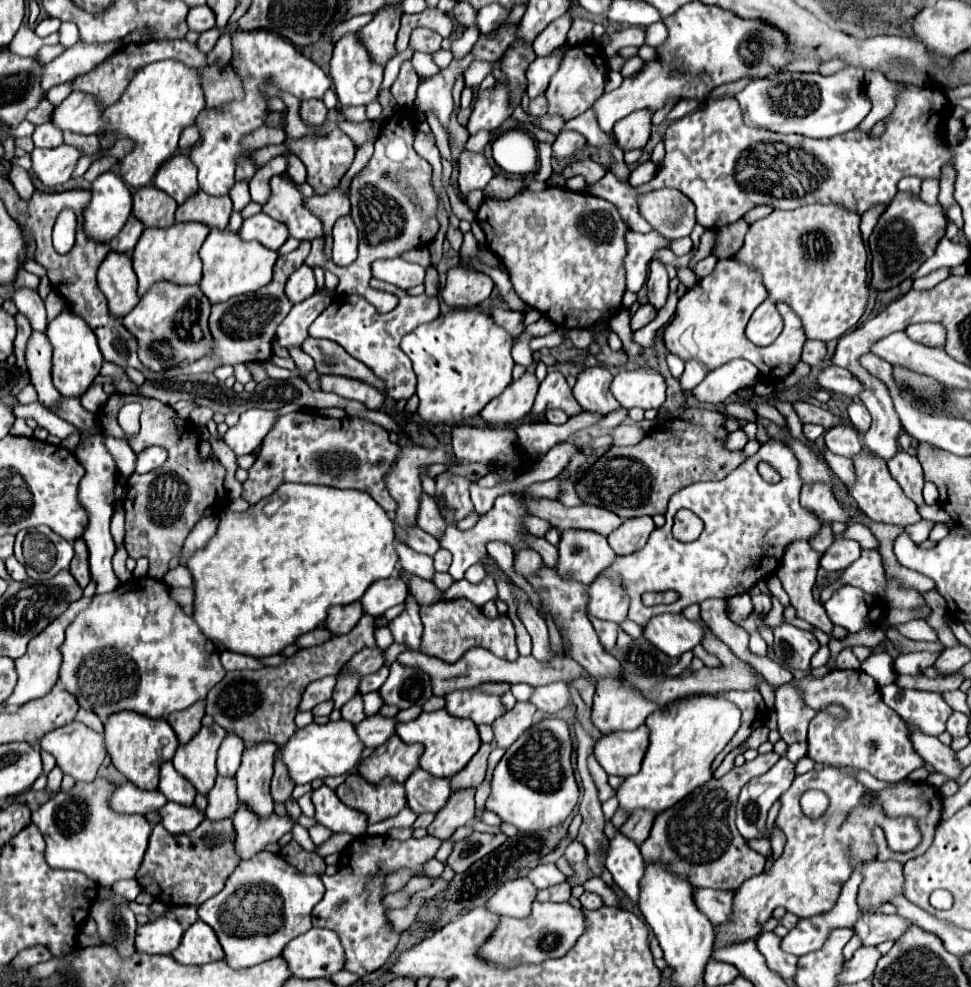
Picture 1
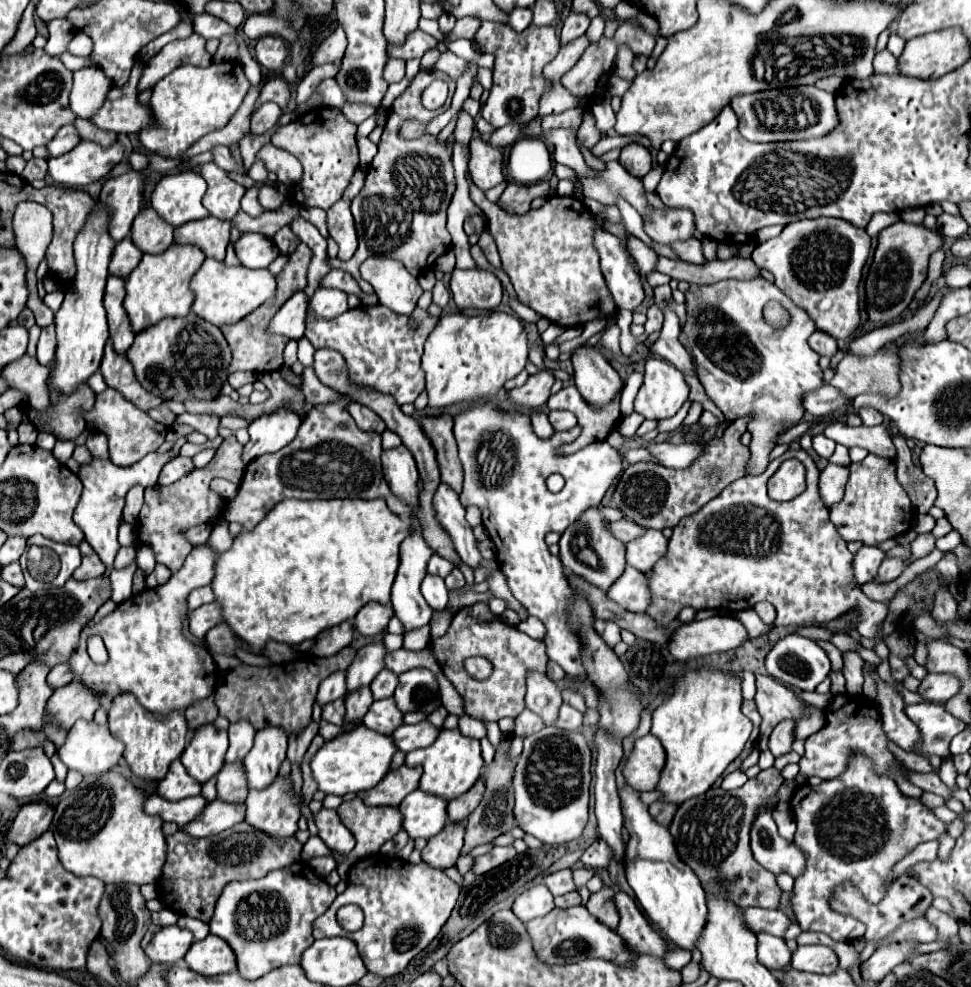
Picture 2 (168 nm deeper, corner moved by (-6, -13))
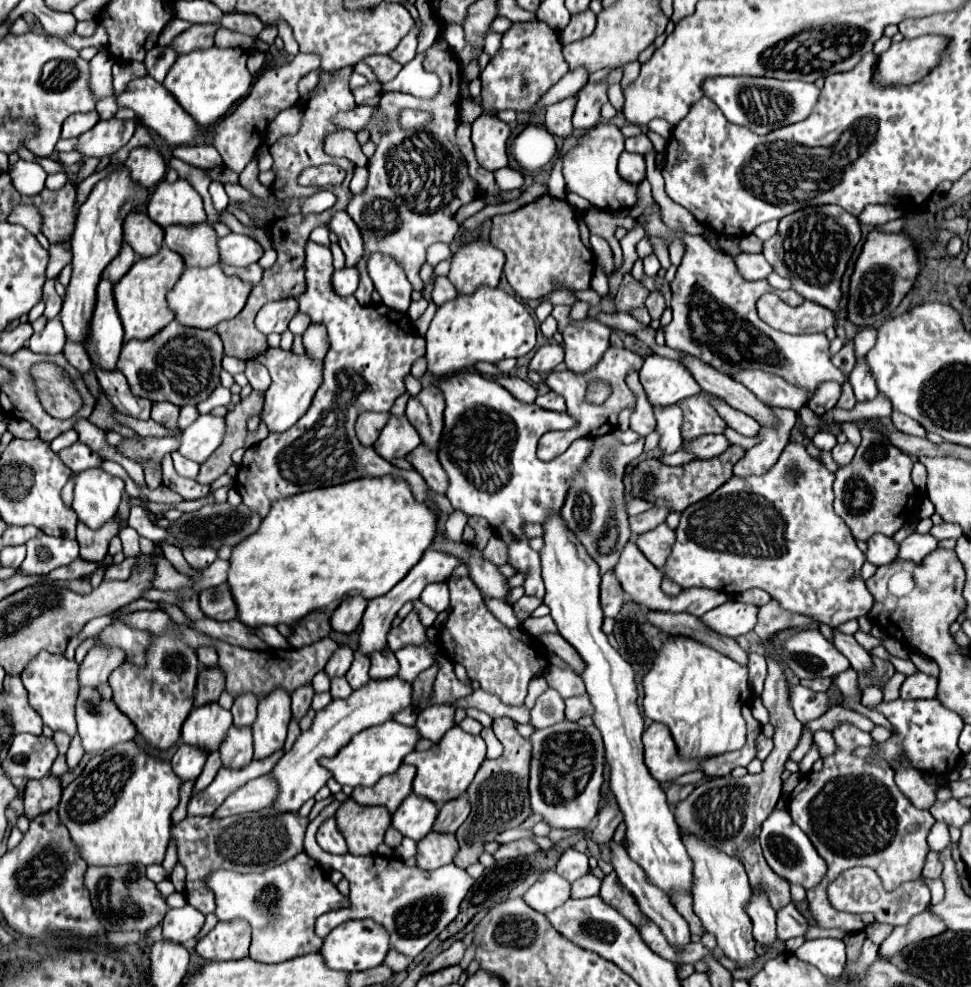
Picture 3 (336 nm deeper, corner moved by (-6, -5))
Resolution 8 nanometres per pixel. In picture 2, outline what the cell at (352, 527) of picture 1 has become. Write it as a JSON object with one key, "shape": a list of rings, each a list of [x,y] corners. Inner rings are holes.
{"shape":[[[284,499],[258,523],[258,527],[254,531],[242,531],[234,539],[232,547],[218,557],[216,575],[212,579],[212,589],[214,589],[216,601],[224,607],[226,623],[242,641],[248,643],[250,651],[260,651],[266,645],[266,641],[270,641],[270,639],[288,643],[288,645],[298,645],[306,639],[314,639],[326,627],[334,627],[342,621],[350,621],[352,615],[356,615],[356,611],[370,601],[390,603],[390,591],[392,591],[392,583],[396,577],[396,567],[400,563],[400,543],[406,539],[406,535],[410,531],[412,531],[410,517],[402,519],[400,515],[394,515],[388,509],[384,499],[370,499],[370,501],[368,499]]]}

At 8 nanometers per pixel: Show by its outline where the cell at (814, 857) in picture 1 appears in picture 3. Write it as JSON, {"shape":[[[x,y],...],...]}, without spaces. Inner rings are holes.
{"shape":[[[838,725],[834,731],[836,751],[824,757],[824,769],[820,773],[808,773],[800,777],[800,783],[790,793],[790,815],[792,821],[810,837],[818,855],[826,861],[828,871],[824,879],[806,891],[808,907],[814,923],[824,929],[842,929],[844,933],[856,933],[874,923],[870,913],[852,915],[830,907],[826,887],[844,869],[864,865],[880,873],[886,891],[894,891],[900,883],[920,877],[924,857],[930,851],[926,837],[936,823],[930,811],[918,809],[912,801],[896,787],[894,771],[884,759],[858,757],[858,747],[874,747],[876,741],[870,733],[860,731],[854,725]]]}

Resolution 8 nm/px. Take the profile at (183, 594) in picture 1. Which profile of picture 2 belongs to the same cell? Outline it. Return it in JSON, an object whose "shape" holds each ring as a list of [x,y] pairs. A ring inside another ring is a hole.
{"shape":[[[216,601],[208,605],[200,605],[196,611],[190,613],[190,631],[194,637],[202,639],[208,629],[220,623],[224,623],[224,617],[222,617],[222,607]]]}

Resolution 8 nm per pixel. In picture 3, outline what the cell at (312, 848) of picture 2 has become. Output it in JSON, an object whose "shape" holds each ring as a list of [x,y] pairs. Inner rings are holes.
{"shape":[[[330,803],[306,829],[304,837],[304,851],[315,861],[328,863],[334,870],[338,870],[350,881],[350,909],[336,909],[332,913],[324,913],[316,919],[316,935],[324,937],[334,927],[350,919],[372,919],[380,923],[388,935],[392,949],[406,957],[416,957],[454,917],[458,915],[458,905],[472,887],[474,879],[454,863],[444,865],[436,871],[422,871],[418,867],[408,867],[398,857],[382,857],[382,855],[354,856],[350,853],[343,855],[328,855],[318,845],[314,845],[314,833],[318,831],[320,823],[328,817],[334,817],[336,807],[340,803]]]}

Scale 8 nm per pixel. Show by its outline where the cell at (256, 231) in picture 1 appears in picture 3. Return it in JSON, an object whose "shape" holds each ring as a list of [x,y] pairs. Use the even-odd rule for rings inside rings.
{"shape":[[[236,233],[218,239],[218,249],[220,261],[234,267],[248,267],[250,263],[256,263],[264,255],[264,249],[258,241]]]}

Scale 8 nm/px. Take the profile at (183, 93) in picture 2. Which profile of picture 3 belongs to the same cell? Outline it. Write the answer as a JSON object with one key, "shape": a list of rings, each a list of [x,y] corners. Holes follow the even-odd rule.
{"shape":[[[210,47],[208,51],[206,49],[192,51],[176,59],[162,85],[200,127],[208,129],[216,125],[238,99],[248,95],[252,75],[246,69],[246,59],[248,53],[240,47],[228,47],[228,49]]]}

